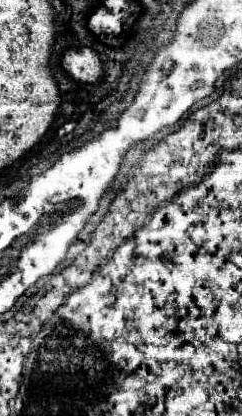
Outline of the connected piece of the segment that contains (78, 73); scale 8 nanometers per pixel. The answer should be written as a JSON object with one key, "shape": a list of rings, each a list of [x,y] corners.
{"shape":[[[89,47],[67,49],[61,57],[61,67],[69,79],[81,83],[97,83],[103,75],[103,63]]]}

